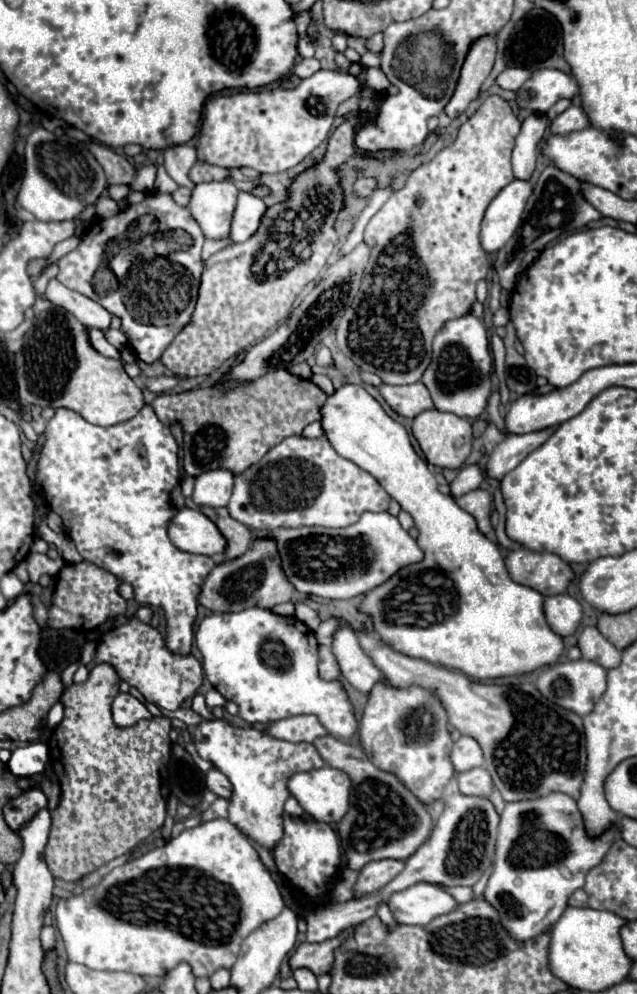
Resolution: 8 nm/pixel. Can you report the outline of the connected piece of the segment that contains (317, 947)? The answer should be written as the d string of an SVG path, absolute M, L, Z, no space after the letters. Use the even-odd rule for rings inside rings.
M344 930L340 936L328 940L328 942L322 942L322 944L310 944L310 942L304 942L296 948L294 956L290 958L290 966L292 968L310 968L316 976L318 974L326 974L328 968L332 966L332 948L336 948L336 944L340 944L340 940L344 940L344 936L348 936L348 932L352 930Z

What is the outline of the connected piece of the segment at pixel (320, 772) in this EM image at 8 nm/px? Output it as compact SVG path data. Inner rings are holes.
M324 766L290 776L288 790L306 814L318 822L330 824L340 822L344 812L348 812L350 784L344 772Z

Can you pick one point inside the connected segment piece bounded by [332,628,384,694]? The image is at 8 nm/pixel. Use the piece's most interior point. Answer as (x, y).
(356, 668)

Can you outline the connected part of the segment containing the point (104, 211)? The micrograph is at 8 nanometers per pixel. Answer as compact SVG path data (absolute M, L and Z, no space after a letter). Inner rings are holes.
M100 196L100 198L96 200L96 214L98 214L98 218L114 216L118 210L120 210L118 204L116 204L112 198L108 198L108 196Z

